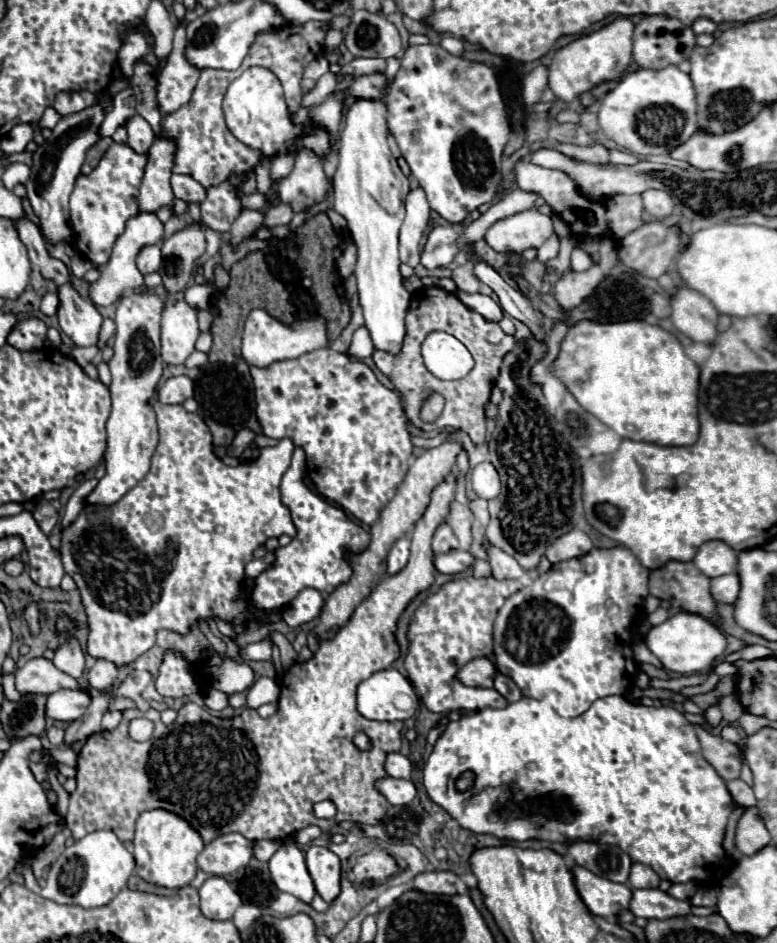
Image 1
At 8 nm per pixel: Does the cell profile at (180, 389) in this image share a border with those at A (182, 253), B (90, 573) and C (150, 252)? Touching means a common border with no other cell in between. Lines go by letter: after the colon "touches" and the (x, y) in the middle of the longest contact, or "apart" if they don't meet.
A: apart
B: touches (167, 403)
C: apart

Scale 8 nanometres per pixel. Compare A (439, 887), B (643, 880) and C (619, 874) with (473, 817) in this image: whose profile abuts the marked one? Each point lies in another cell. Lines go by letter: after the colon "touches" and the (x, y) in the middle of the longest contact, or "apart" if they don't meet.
A: apart
B: touches (649, 867)
C: touches (605, 844)

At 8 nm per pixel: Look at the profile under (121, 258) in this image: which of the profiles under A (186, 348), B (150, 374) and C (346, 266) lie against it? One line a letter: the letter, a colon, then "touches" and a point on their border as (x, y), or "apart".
A: apart
B: touches (129, 291)
C: apart

